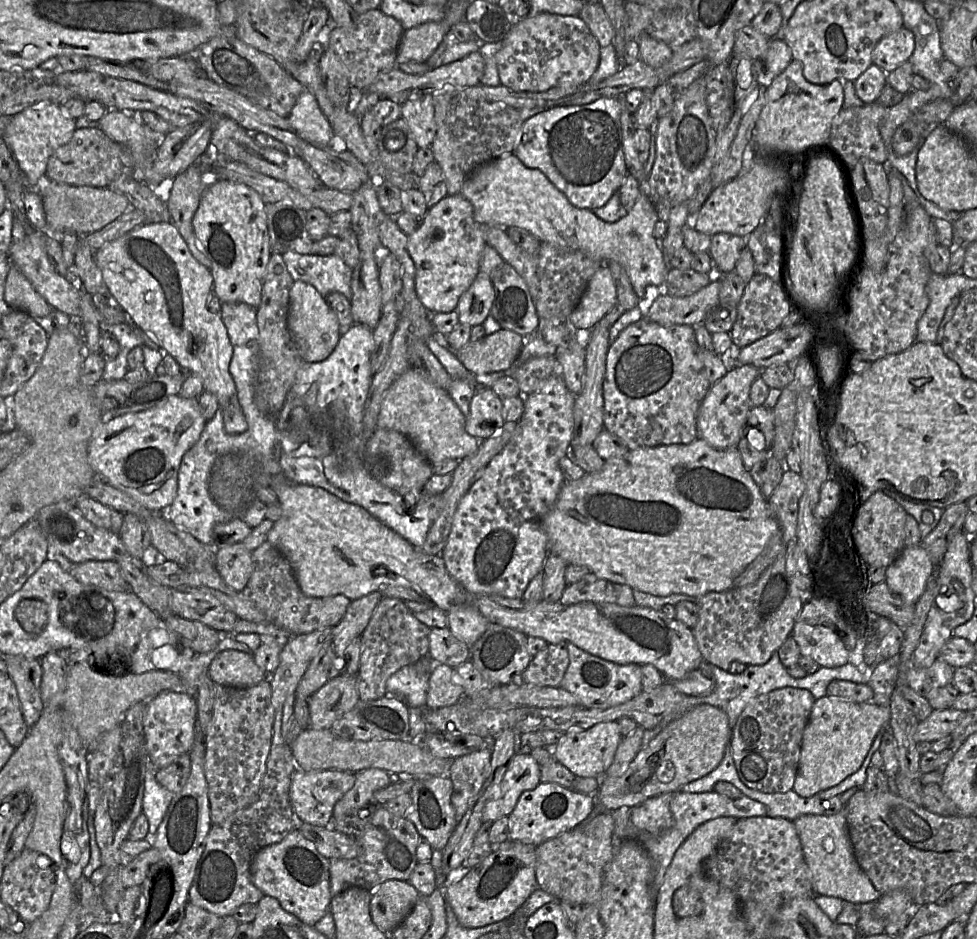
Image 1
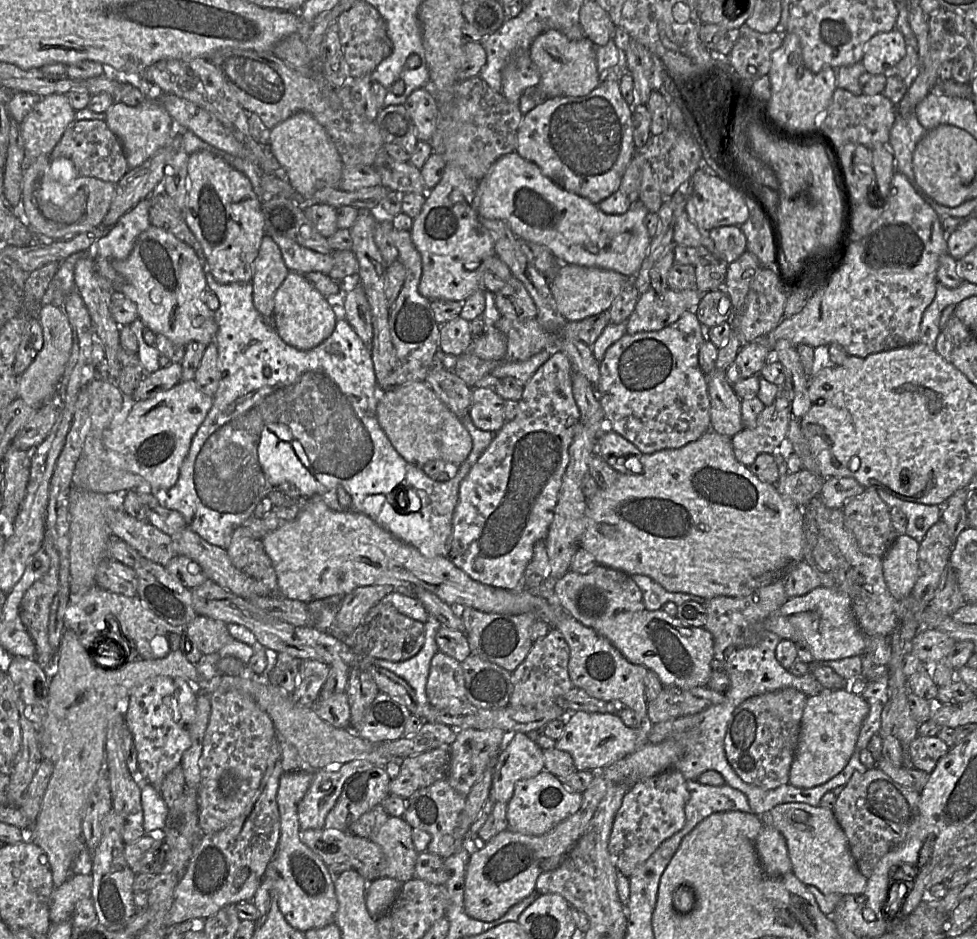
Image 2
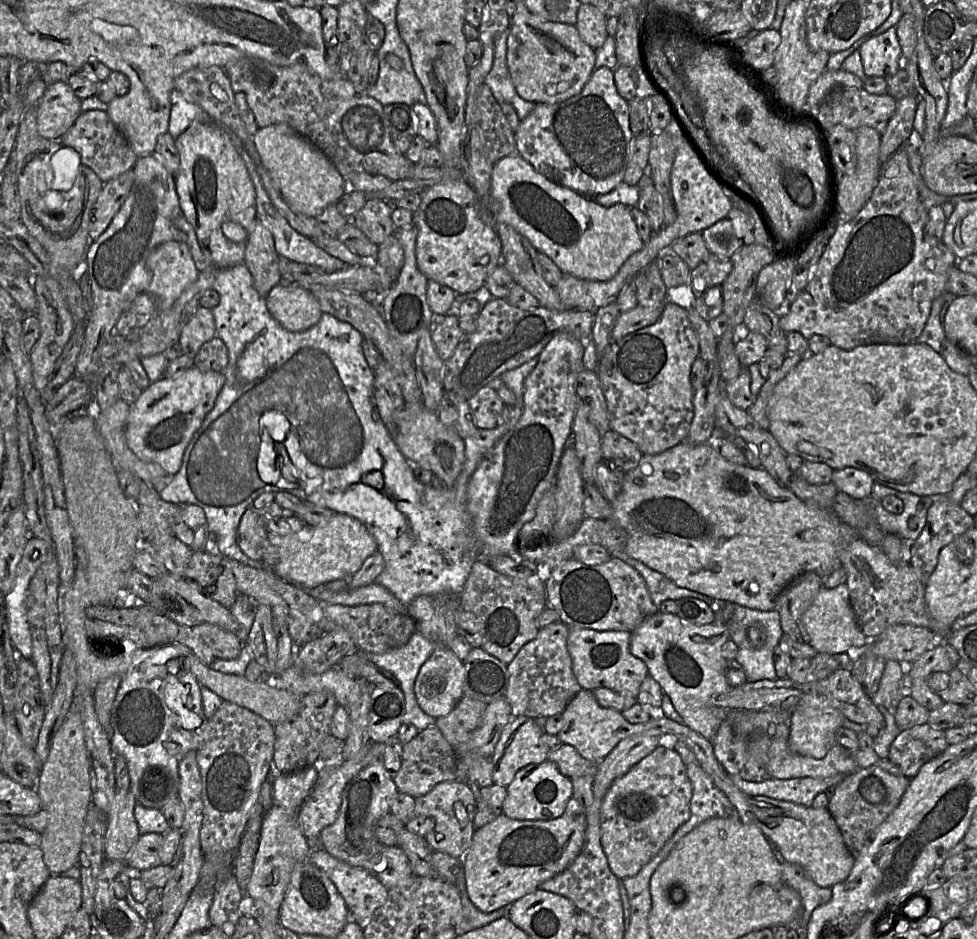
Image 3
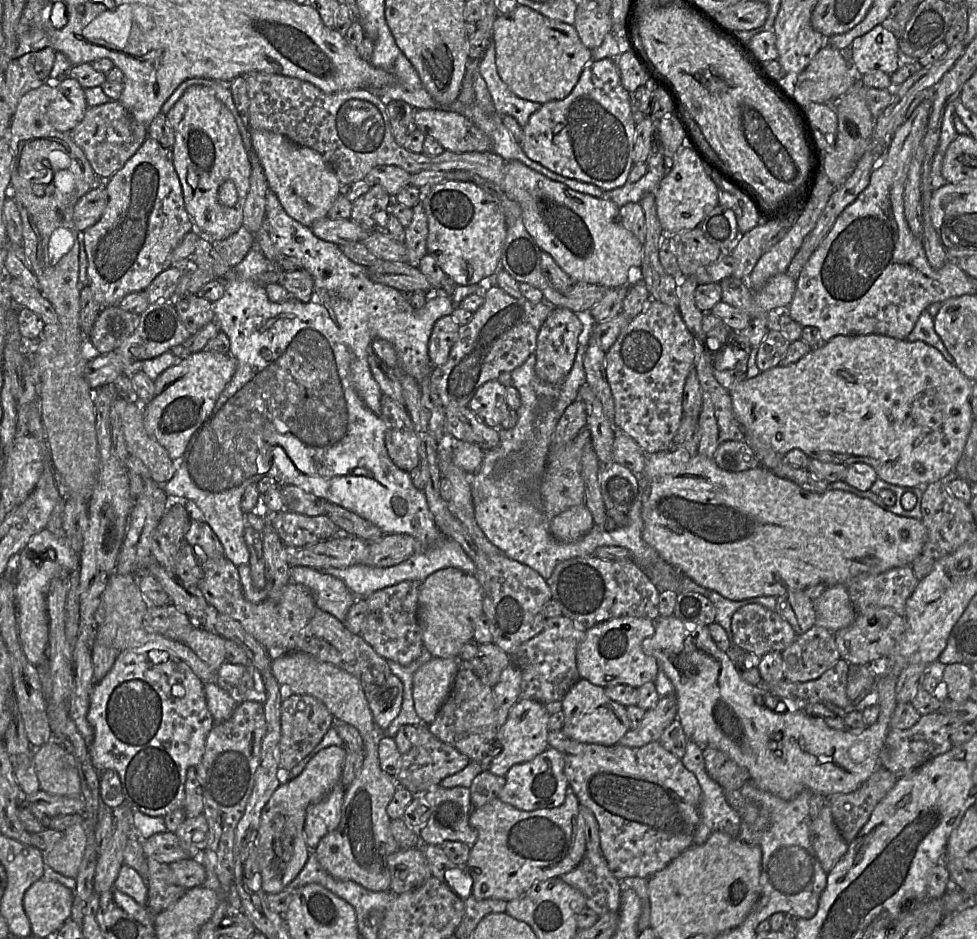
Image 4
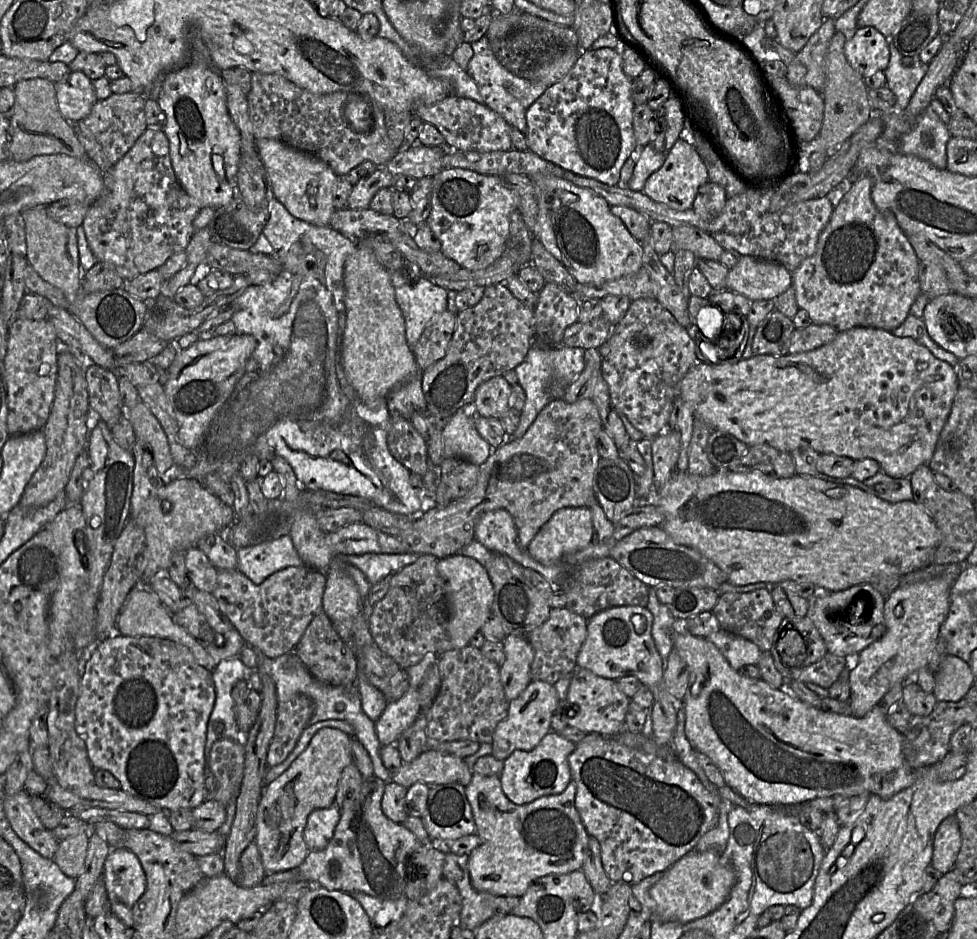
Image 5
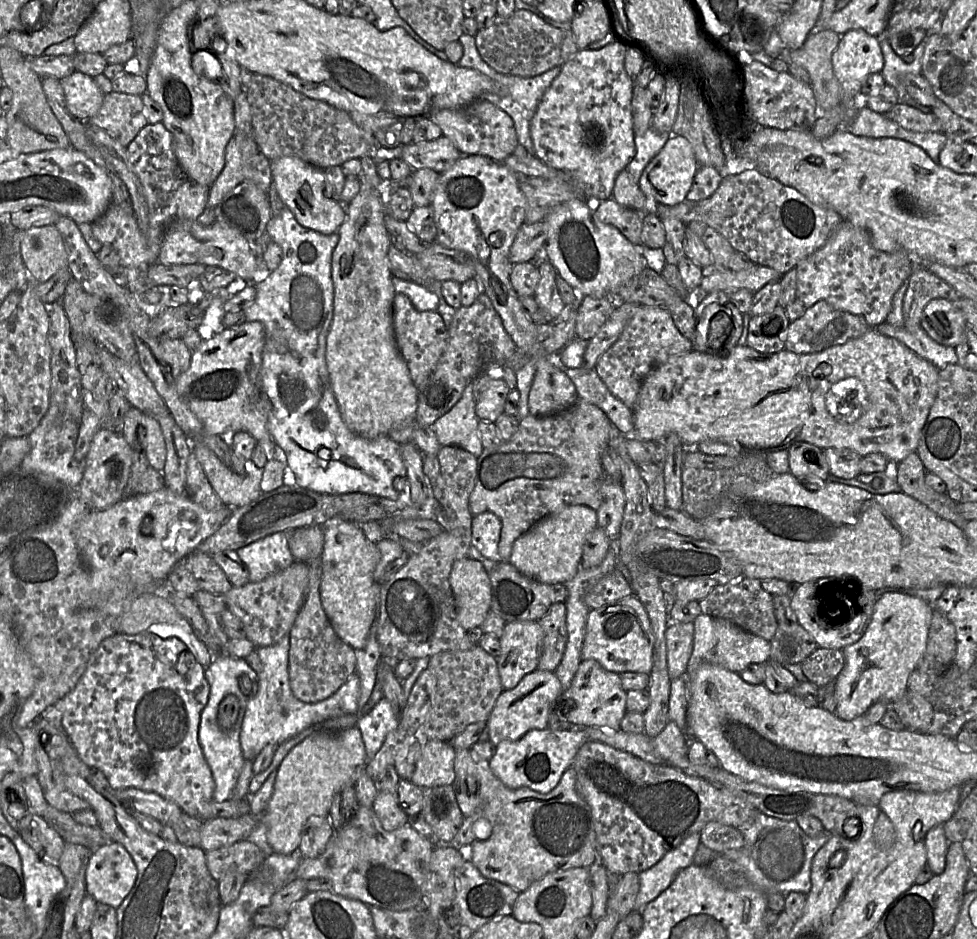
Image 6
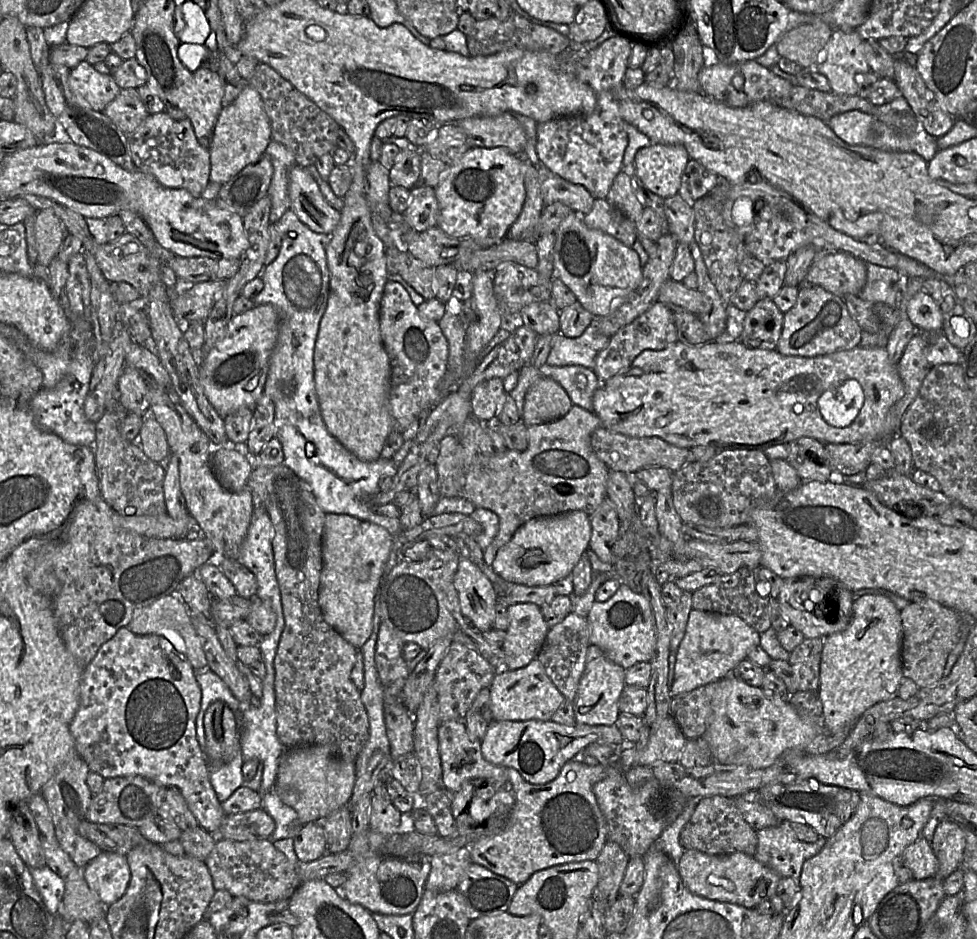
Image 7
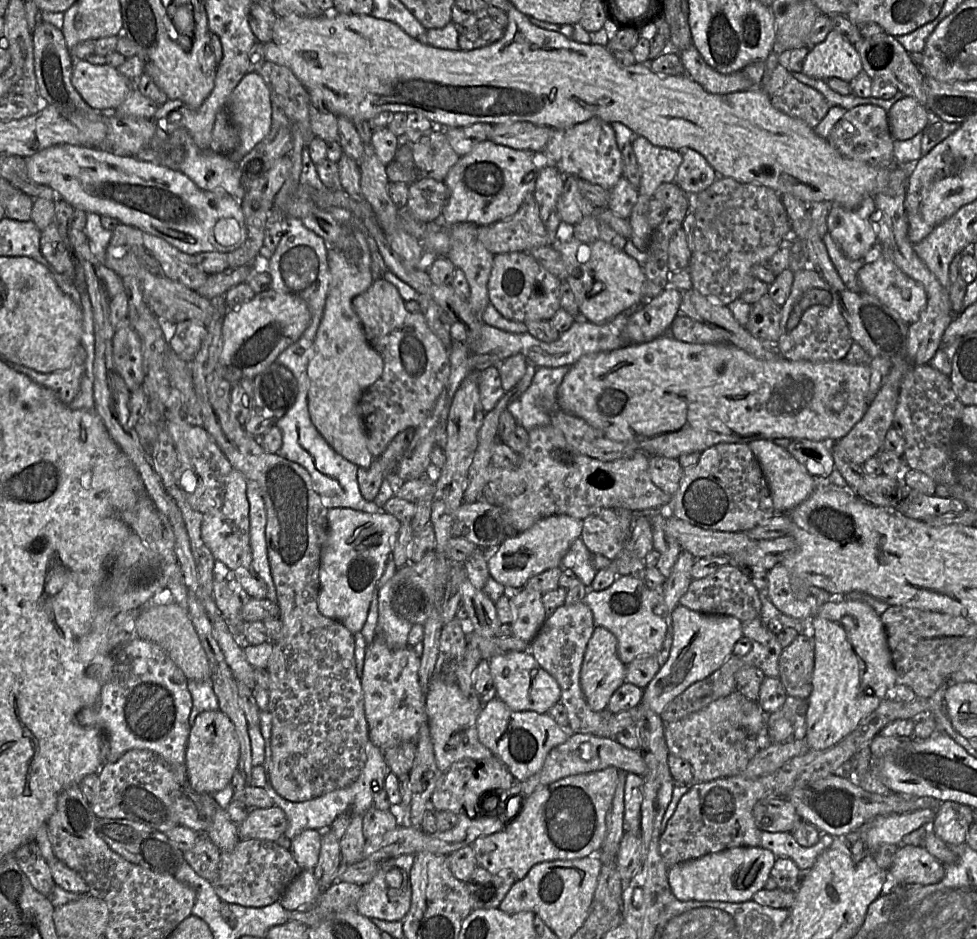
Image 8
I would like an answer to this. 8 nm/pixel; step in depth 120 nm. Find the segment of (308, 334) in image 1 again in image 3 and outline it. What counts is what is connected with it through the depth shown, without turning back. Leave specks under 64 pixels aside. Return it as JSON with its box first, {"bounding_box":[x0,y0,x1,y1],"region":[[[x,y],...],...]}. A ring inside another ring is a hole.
{"bounding_box":[266,284,323,332],"region":[[[278,284],[268,293],[266,306],[275,320],[291,332],[317,324],[323,314],[312,292],[299,286]]]}

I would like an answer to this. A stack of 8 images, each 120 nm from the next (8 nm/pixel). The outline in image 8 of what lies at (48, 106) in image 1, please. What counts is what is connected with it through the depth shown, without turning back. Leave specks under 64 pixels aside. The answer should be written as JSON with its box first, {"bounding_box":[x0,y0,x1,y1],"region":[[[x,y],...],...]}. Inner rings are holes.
{"bounding_box":[72,59,134,110],"region":[[[85,59],[75,60],[72,85],[92,108],[115,110],[134,88],[134,83],[108,64],[95,65]]]}

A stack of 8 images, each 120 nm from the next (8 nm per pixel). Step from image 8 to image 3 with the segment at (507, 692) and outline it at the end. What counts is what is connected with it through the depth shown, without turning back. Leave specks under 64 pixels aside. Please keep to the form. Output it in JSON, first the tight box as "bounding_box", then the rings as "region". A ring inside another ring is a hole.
{"bounding_box":[492,716,550,788],"region":[[[525,716],[511,718],[492,755],[493,784],[507,788],[518,770],[547,760],[550,750],[542,741],[543,733],[535,719]]]}

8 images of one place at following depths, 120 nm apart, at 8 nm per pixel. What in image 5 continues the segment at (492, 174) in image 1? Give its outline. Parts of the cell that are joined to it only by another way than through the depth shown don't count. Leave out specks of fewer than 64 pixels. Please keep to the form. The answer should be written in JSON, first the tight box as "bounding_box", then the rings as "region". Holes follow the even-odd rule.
{"bounding_box":[530,177,643,284],"region":[[[530,177],[538,204],[533,237],[554,256],[578,284],[601,284],[637,273],[643,264],[643,247],[623,222],[611,213],[611,206],[600,196],[557,177]]]}

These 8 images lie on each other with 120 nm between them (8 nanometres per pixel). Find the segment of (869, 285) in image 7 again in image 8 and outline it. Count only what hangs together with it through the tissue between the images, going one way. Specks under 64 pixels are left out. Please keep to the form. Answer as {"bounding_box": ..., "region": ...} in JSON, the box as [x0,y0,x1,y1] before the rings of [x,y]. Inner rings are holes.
{"bounding_box":[823,234,870,293],"region":[[[829,234],[824,236],[823,243],[826,246],[829,258],[845,286],[854,293],[862,293],[863,289],[857,274],[859,269],[870,260],[870,257],[856,260],[847,258]]]}

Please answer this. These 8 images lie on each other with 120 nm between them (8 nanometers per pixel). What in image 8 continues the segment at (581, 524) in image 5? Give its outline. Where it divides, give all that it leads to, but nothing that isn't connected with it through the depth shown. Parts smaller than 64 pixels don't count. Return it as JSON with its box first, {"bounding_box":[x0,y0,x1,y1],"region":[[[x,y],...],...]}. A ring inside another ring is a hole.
{"bounding_box":[487,515,582,589],"region":[[[567,515],[551,516],[539,520],[518,536],[506,538],[487,561],[490,576],[506,588],[522,589],[536,575],[552,568],[562,567],[563,557],[571,545],[581,538],[582,521]]]}

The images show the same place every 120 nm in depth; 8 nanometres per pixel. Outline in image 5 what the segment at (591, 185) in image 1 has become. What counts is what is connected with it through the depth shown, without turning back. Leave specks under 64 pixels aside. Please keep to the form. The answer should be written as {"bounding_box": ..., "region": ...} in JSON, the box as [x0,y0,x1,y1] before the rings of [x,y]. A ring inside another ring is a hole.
{"bounding_box":[526,48,638,186],"region":[[[600,48],[597,50],[582,50],[571,70],[558,82],[549,86],[545,92],[529,107],[526,112],[527,132],[526,143],[528,150],[540,158],[557,165],[574,174],[592,178],[607,186],[617,186],[620,178],[621,168],[629,158],[634,158],[638,152],[637,143],[633,131],[633,109],[634,103],[631,97],[632,80],[627,77],[622,69],[622,55],[612,48]]]}

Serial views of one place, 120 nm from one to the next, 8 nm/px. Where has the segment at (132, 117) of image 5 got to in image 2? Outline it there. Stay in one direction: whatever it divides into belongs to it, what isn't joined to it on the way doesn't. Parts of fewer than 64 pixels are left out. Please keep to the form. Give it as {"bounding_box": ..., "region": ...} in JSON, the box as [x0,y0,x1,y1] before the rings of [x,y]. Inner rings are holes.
{"bounding_box":[50,120,129,184],"region":[[[75,120],[55,146],[50,158],[54,160],[59,157],[70,159],[78,176],[94,177],[114,184],[129,170],[122,144],[104,120]]]}

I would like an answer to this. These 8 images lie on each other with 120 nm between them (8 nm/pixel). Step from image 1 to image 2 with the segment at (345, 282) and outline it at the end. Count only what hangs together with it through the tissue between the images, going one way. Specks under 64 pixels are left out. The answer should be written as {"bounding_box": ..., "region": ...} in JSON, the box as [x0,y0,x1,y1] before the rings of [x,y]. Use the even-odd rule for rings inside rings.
{"bounding_box":[271,237,334,275],"region":[[[271,237],[278,245],[285,265],[291,272],[305,275],[308,272],[320,272],[328,275],[334,266],[332,254],[322,254],[305,248],[297,242],[281,237]]]}

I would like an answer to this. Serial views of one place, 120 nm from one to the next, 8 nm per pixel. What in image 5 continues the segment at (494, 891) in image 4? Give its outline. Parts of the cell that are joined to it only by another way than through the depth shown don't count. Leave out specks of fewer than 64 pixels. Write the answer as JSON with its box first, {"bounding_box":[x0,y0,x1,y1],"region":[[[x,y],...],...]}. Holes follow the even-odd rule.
{"bounding_box":[465,772,588,898],"region":[[[472,772],[471,781],[465,786],[465,795],[479,836],[479,844],[468,856],[471,884],[475,890],[520,898],[530,884],[540,877],[582,870],[588,833],[575,807],[576,785],[573,779],[560,794],[542,796],[530,803],[517,805],[502,791],[499,777],[482,776]]]}

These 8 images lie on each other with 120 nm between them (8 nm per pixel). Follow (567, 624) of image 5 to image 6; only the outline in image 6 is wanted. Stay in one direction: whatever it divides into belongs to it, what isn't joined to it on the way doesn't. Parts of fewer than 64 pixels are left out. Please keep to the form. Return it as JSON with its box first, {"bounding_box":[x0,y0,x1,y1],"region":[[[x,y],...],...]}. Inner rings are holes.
{"bounding_box":[537,603,568,672],"region":[[[553,603],[538,621],[544,640],[537,669],[555,672],[561,663],[568,642],[566,616],[566,604]]]}

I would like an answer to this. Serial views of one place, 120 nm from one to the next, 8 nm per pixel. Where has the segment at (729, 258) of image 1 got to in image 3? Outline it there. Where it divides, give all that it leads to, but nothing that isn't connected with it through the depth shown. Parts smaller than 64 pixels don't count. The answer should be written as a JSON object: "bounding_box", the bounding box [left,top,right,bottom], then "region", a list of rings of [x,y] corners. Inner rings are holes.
{"bounding_box":[702,217,744,258],"region":[[[728,217],[704,229],[702,236],[712,254],[729,258],[744,244],[743,240],[735,234]]]}

